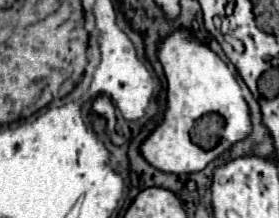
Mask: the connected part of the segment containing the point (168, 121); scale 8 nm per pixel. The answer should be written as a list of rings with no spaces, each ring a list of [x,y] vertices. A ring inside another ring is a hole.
[[[177,28],[165,38],[161,38],[157,48],[157,58],[167,78],[167,104],[161,124],[141,144],[141,154],[151,166],[163,172],[173,172],[173,174],[199,172],[223,150],[229,150],[231,144],[235,144],[237,140],[245,138],[251,132],[247,102],[241,94],[235,76],[229,72],[227,64],[209,46],[195,40],[187,28]],[[207,112],[215,112],[225,120],[223,139],[211,150],[203,150],[189,138],[193,122]]]

